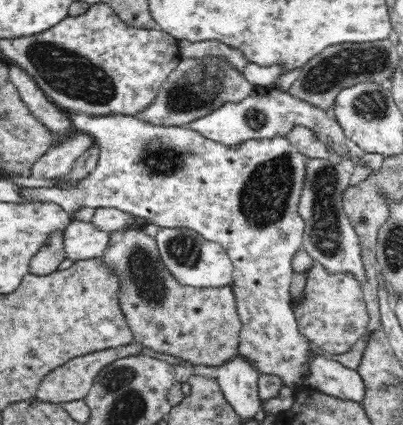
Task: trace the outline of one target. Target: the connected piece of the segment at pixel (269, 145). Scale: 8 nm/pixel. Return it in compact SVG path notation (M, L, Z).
M66 111L68 118L72 122L74 129L77 131L85 131L89 133L94 139L95 143L100 146L99 160L97 166L90 172L82 181L74 183L72 186L66 187L49 187L42 185L42 187L26 187L21 191L21 194L28 201L34 202L54 202L64 208L64 211L70 214L70 217L76 217L80 209L90 209L99 207L116 207L120 211L127 211L133 213L138 217L143 217L148 220L148 223L156 223L161 228L184 227L197 231L204 239L219 243L229 255L233 264L233 283L231 289L233 290L235 301L237 302L237 312L242 326L239 335L239 345L237 347L237 355L244 358L256 368L258 375L276 375L280 377L284 386L298 389L298 387L307 386L306 379L311 368L311 361L315 355L319 353L318 347L315 347L310 340L301 335L292 302L292 277L293 270L291 267L291 260L294 258L294 253L303 247L303 233L305 229L302 218L298 216L299 199L304 187L304 177L306 175L306 156L298 151L286 137L274 137L274 139L267 140L248 140L242 142L236 147L226 147L218 142L212 141L207 137L201 136L196 131L190 130L187 126L156 126L144 122L138 116L125 116L122 114L107 115L107 116L91 116L76 111Z

